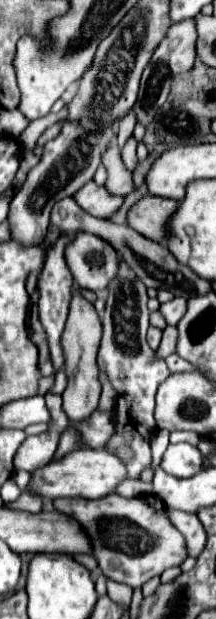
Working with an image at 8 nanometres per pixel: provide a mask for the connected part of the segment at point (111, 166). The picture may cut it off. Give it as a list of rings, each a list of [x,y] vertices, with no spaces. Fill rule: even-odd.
[[[112,142],[112,144],[104,150],[102,164],[104,164],[106,170],[108,170],[108,184],[106,184],[108,192],[120,194],[120,196],[126,196],[126,194],[134,192],[134,180],[132,180],[132,174],[124,168],[122,160],[118,160],[118,148],[116,148],[116,142]]]

